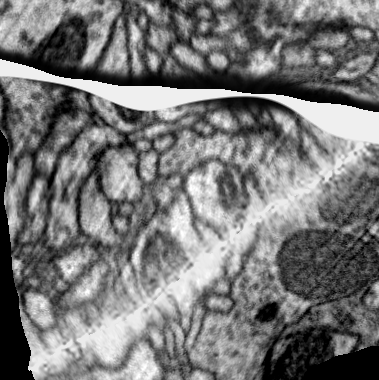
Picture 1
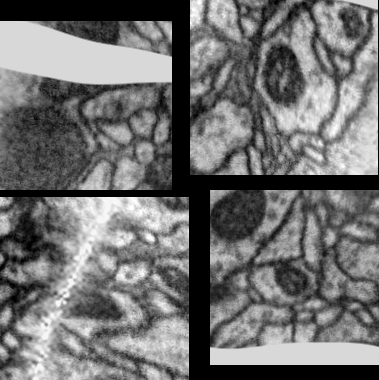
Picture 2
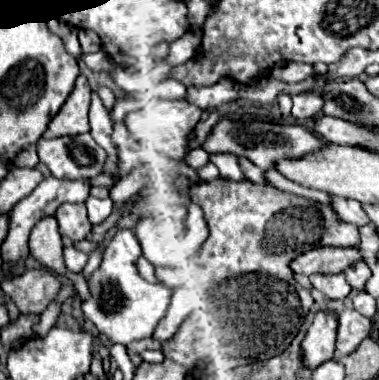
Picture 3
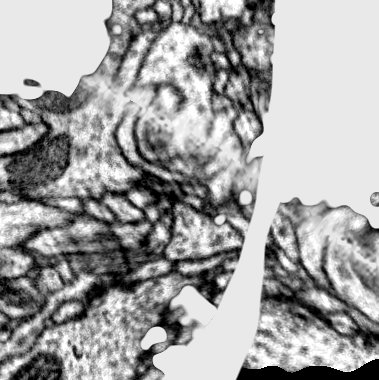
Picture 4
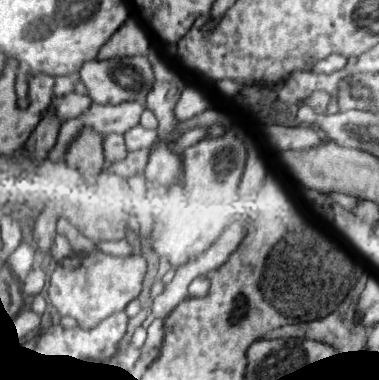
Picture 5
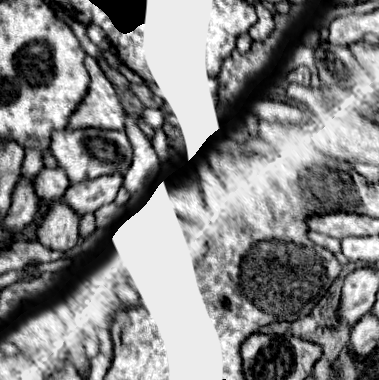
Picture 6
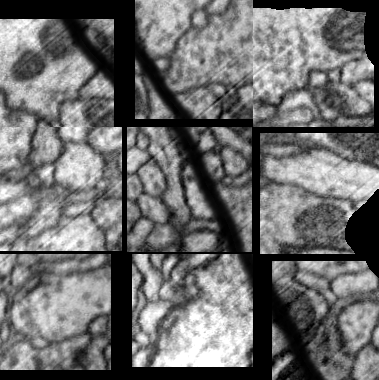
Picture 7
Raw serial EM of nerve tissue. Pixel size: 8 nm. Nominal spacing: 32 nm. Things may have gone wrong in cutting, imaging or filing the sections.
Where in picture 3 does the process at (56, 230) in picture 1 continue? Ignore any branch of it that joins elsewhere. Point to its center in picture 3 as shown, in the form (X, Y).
(44, 201)

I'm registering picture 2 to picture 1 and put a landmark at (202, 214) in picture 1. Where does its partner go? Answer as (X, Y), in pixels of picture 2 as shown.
(324, 41)

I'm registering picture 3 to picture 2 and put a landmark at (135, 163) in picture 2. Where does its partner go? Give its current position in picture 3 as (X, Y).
(355, 316)

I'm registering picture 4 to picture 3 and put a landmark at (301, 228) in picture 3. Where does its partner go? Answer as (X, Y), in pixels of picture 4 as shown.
(36, 165)

